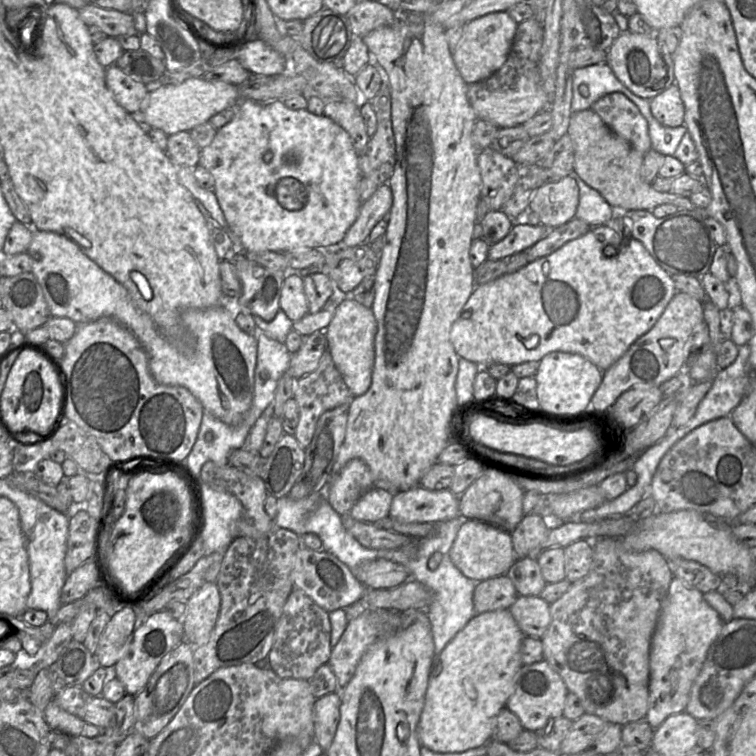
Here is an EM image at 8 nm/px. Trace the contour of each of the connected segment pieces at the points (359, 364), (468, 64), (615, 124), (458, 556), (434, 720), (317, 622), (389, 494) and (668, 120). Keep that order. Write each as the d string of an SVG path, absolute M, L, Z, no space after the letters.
M341 296L335 315L325 330L327 350L346 386L356 397L365 394L371 385L376 332L377 322L372 309L363 306L350 296Z
M507 11L492 12L464 25L463 34L452 57L467 84L483 81L503 66L511 50L517 25Z
M614 92L597 100L591 110L619 137L645 155L651 150L648 123L638 107L624 94Z
M463 520L450 550L450 559L464 576L477 583L507 574L520 558L514 552L511 532L482 521Z
M509 609L497 610L475 615L446 645L441 654L435 657L430 672L424 707L417 727L417 736L421 746L436 753L462 753L470 749L486 746L493 738L496 719L502 709L506 708L509 698L514 693L517 676L522 668L521 644L525 635L517 625Z
M294 588L287 598L282 615L279 619L272 648L268 654L271 669L281 678L294 678L310 680L316 670L323 664L326 664L331 654L331 625L329 620L329 612L322 609L302 590Z
M373 487L355 503L349 514L358 521L384 521L389 518L393 497L393 491Z
M676 83L654 97L650 101L650 109L655 119L664 126L684 125L685 107Z

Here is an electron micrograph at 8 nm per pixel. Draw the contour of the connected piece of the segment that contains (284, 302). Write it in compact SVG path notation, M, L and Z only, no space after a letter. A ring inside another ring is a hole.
M288 272L282 285L280 309L293 322L309 313L303 278L295 272Z

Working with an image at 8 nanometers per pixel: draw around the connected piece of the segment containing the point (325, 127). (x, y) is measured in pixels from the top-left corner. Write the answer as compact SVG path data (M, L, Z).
M240 100L233 119L217 130L209 146L201 149L198 165L206 168L215 179L214 193L226 218L227 230L237 241L239 252L287 252L300 248L329 250L341 248L343 238L356 221L362 205L358 192L358 184L362 178L360 156L348 132L325 115L315 115L306 109L292 110L286 107L283 101L259 103L254 100Z

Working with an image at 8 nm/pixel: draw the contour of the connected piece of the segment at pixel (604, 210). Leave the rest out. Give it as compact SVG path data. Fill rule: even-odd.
M570 173L579 187L579 203L575 218L595 228L605 225L616 213L601 194L587 185L577 174Z

